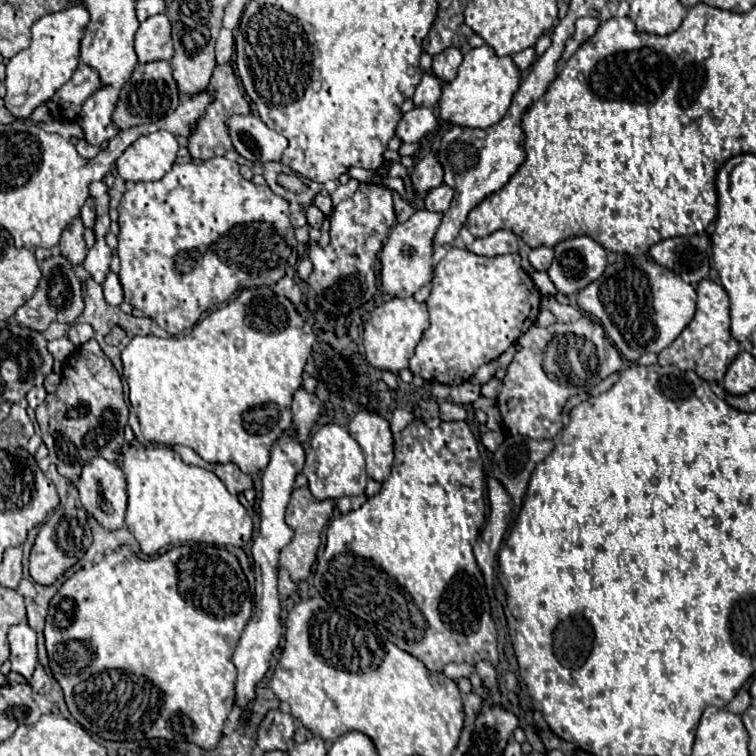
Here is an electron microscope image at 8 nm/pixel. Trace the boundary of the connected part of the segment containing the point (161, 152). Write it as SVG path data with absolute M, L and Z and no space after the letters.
M157 130L137 138L117 160L117 172L125 182L161 180L175 162L179 144L171 132Z

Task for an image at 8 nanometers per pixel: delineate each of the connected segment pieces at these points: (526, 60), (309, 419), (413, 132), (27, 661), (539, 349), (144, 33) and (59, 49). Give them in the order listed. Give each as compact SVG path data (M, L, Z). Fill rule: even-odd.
M527 48L527 50L523 50L523 52L519 52L519 54L513 56L513 62L515 62L515 66L521 72L525 72L533 64L533 60L535 60L535 50L533 48Z
M303 386L293 394L293 428L297 432L297 438L305 442L311 426L315 424L319 416L319 398L315 392L307 392Z
M415 106L407 114L403 114L399 126L397 126L397 136L403 142L417 142L421 140L427 132L431 132L437 126L433 110L425 106Z
M17 624L9 630L9 644L11 644L9 660L13 664L13 670L29 680L37 666L35 632L27 624Z
M589 316L573 324L551 324L547 328L531 326L521 338L521 352L507 366L497 408L505 430L533 440L555 440L563 428L563 406L571 396L583 394L603 378L619 372L623 362L617 348L605 336L599 322Z
M157 14L141 22L135 34L135 52L139 56L139 62L171 60L173 56L171 22L165 14Z
M71 4L71 8L47 14L31 26L31 46L7 62L5 108L15 118L29 118L37 106L45 104L65 82L71 80L79 64L79 42L87 22L89 14L85 6Z

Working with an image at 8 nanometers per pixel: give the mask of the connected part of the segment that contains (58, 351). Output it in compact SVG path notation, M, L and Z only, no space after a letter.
M61 336L61 338L55 338L55 340L49 340L47 342L47 350L55 356L55 360L59 362L65 362L73 352L75 352L75 344L67 338L67 336Z

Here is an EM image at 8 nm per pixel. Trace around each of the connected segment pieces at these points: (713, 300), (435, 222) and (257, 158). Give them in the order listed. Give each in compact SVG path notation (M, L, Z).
M701 280L697 284L697 312L685 330L659 354L661 366L677 366L679 370L693 370L707 382L723 382L727 366L739 354L739 342L729 334L729 296L721 284Z
M417 210L407 222L391 228L389 240L383 246L381 258L381 288L389 296L413 296L421 286L433 280L433 238L441 224L441 212Z
M253 114L231 116L225 126L229 128L229 136L237 154L251 160L253 164L265 164L271 160L277 162L287 148L287 140L275 130L267 128Z

